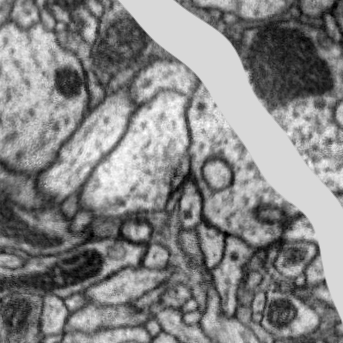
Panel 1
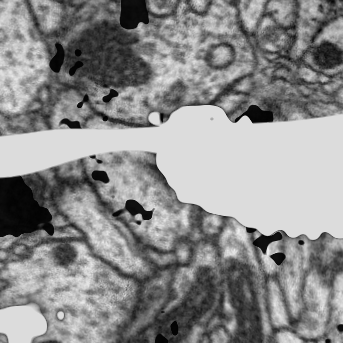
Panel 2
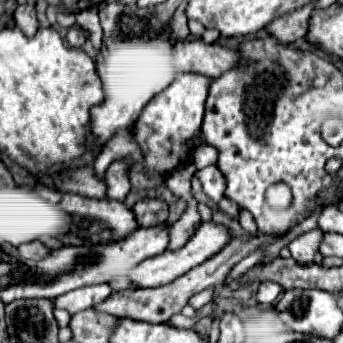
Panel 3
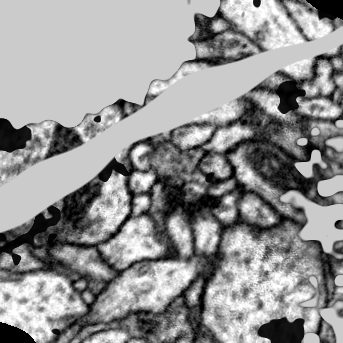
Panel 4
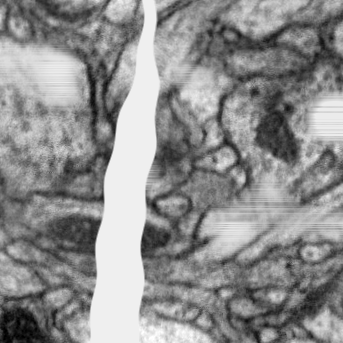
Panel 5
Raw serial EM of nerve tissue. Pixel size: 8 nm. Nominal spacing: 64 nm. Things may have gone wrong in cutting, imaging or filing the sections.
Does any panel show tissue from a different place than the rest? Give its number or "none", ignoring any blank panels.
none

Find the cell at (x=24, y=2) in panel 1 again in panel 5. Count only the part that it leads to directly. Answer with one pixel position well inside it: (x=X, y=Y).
(x=20, y=29)

